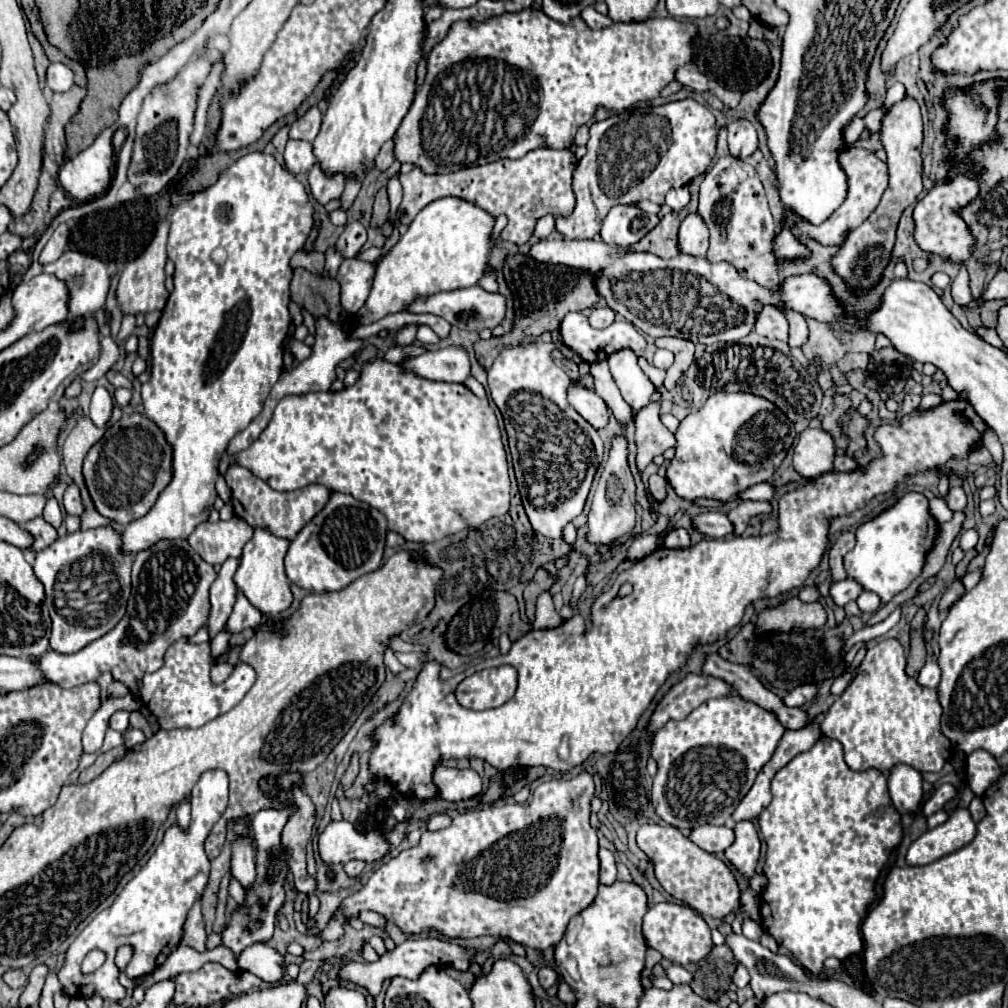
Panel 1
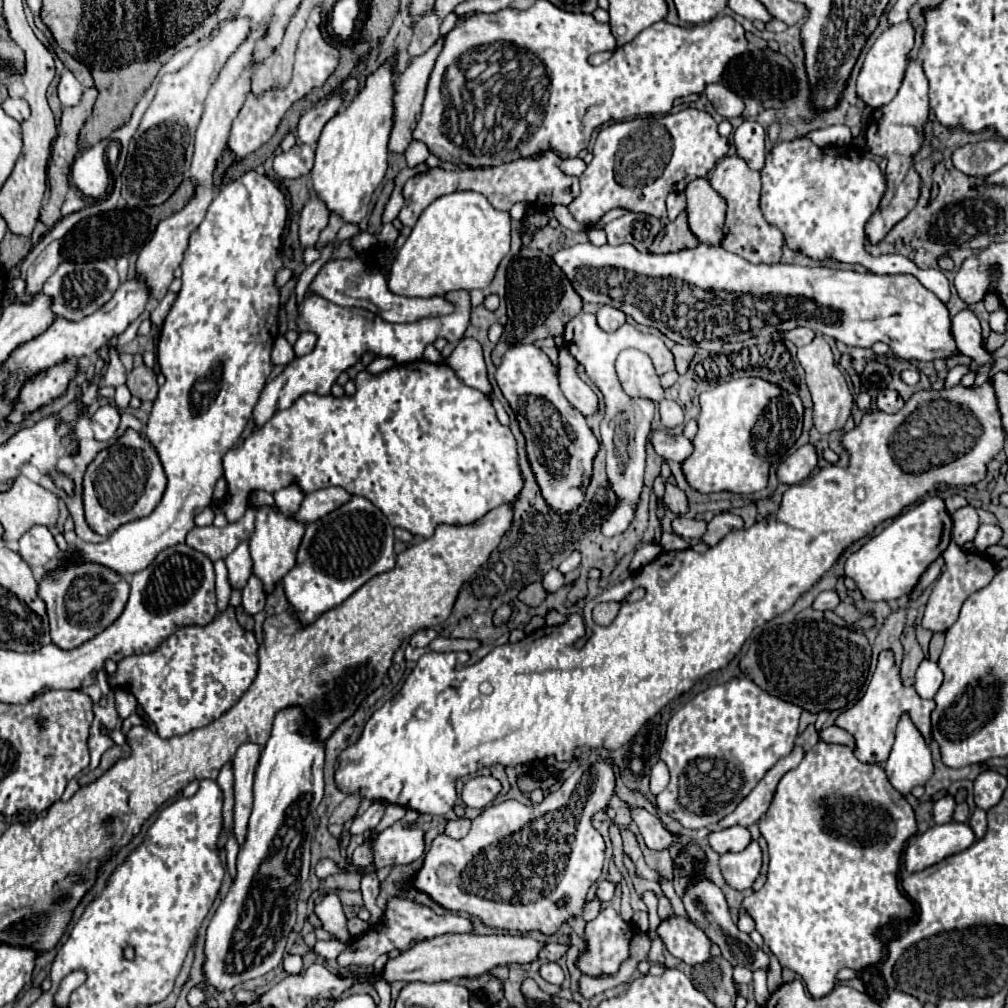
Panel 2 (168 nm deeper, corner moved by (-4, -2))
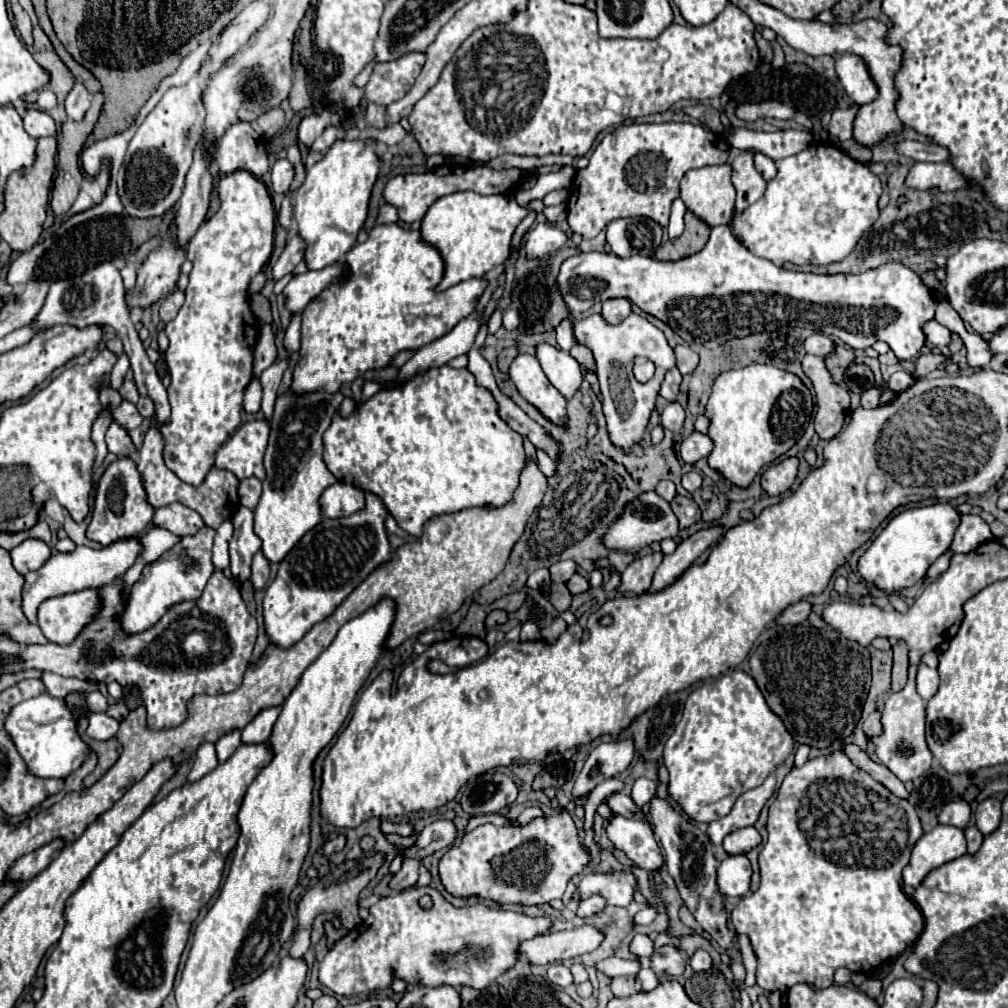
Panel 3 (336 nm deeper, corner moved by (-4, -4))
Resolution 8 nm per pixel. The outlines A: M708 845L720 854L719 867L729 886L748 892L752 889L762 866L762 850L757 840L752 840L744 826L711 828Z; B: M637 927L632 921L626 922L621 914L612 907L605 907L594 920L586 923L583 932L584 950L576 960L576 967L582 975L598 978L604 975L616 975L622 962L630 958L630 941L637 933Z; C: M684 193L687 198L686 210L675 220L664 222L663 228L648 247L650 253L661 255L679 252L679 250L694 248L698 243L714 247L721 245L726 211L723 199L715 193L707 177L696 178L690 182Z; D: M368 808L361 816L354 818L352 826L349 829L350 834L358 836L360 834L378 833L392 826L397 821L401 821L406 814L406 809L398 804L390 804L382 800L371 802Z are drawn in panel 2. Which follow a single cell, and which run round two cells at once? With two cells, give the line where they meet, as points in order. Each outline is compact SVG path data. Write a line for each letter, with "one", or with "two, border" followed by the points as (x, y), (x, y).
A: two, border (751, 839), (739, 851), (727, 852), (721, 855)
B: one
C: two, border (685, 210), (689, 230), (699, 242)
D: two, border (388, 803), (383, 816), (372, 832)

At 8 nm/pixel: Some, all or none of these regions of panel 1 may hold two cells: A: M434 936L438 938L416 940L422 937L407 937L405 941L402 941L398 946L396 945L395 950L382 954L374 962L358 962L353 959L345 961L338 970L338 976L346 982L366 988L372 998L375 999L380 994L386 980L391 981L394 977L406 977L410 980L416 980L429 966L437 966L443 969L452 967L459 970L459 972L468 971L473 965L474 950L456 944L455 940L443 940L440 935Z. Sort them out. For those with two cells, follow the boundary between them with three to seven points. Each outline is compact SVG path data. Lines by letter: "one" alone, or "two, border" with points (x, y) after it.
A: one

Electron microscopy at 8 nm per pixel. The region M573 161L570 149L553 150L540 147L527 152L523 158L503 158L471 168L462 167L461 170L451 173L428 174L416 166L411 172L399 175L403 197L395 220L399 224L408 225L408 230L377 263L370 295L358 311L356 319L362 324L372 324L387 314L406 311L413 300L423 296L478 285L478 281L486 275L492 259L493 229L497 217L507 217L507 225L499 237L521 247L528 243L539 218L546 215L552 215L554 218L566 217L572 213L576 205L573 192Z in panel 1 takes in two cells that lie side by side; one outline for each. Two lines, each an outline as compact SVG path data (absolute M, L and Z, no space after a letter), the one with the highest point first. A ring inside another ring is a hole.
M540 147L527 152L523 158L503 158L471 168L462 167L461 170L451 173L428 174L416 166L411 172L399 175L403 197L395 220L399 224L410 225L418 212L430 202L455 196L484 208L495 219L505 215L507 225L499 237L521 247L528 243L539 218L546 215L554 218L566 217L574 210L576 198L573 192L573 161L570 149L553 150Z
M446 196L430 202L422 208L408 225L406 234L401 236L398 243L377 263L376 274L373 279L370 295L362 308L358 311L356 319L362 324L378 322L387 314L406 311L413 300L423 296L431 296L440 291L450 291L478 285L486 275L491 254L493 253L493 229L495 218L484 208L455 196Z

